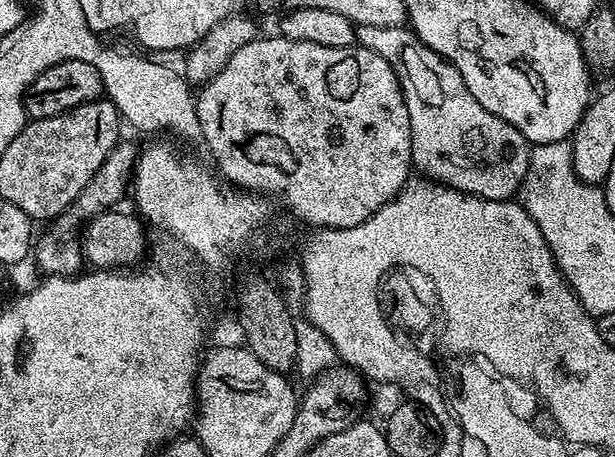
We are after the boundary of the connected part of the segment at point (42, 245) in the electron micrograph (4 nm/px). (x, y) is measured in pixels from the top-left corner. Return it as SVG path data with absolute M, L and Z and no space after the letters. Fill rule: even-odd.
M125 140L118 141L117 145L111 147L109 155L101 159L99 168L95 176L85 185L78 198L73 201L72 206L60 215L52 223L53 226L45 235L38 237L35 242L35 258L37 254L37 266L49 276L73 276L82 269L83 255L81 252L81 239L79 237L79 227L88 222L96 214L104 214L121 197L126 197L131 186L131 179L135 173L137 159L139 157L138 147L133 147Z

